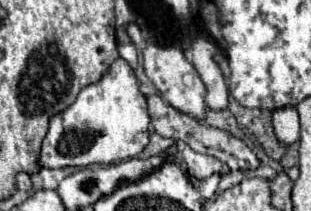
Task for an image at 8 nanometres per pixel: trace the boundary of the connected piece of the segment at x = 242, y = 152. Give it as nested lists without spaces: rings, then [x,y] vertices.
[[[150,94],[146,96],[148,100],[148,110],[150,110],[150,120],[152,120],[152,128],[166,136],[166,138],[174,138],[174,140],[184,140],[188,146],[192,146],[196,152],[202,152],[202,154],[210,154],[210,156],[216,156],[220,162],[226,162],[230,168],[240,168],[240,170],[246,170],[246,168],[256,168],[258,166],[258,158],[256,154],[246,146],[244,140],[236,138],[234,134],[230,132],[224,132],[224,130],[218,130],[218,128],[212,128],[188,114],[180,114],[174,106],[168,106],[168,102],[164,102],[160,98],[160,94]]]

